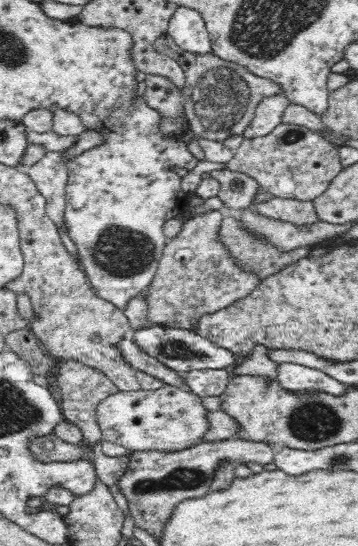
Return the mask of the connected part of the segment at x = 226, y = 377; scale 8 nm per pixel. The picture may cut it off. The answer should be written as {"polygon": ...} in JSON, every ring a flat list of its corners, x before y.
{"polygon":[[205,369,183,373,190,391,201,398,220,396,226,389,232,376,225,369]]}

